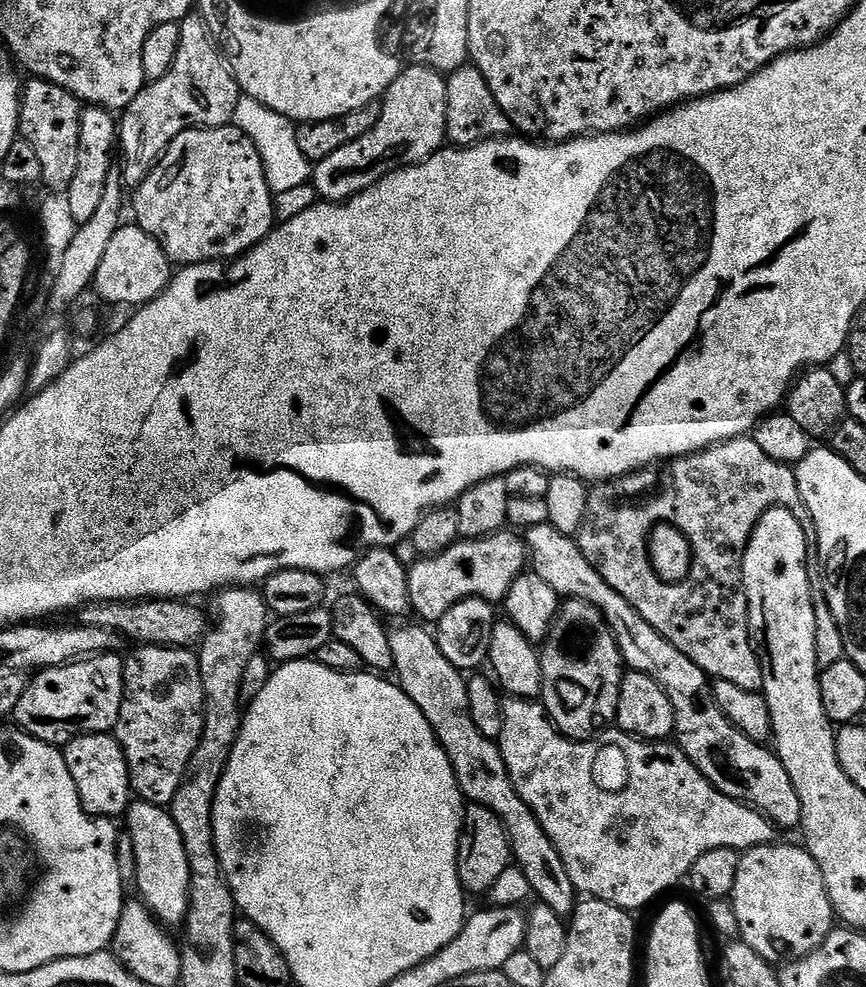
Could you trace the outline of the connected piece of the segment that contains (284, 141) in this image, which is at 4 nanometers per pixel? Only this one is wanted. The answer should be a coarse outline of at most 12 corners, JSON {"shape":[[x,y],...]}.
{"shape":[[241,95],[232,124],[254,142],[274,194],[296,192],[314,166],[297,125]]}

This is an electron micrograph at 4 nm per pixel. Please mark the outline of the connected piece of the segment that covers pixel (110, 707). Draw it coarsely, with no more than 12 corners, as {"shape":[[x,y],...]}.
{"shape":[[124,660],[46,668],[21,691],[21,732],[63,746],[111,733]]}

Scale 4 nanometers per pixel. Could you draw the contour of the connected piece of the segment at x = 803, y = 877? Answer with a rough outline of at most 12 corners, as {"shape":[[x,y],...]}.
{"shape":[[807,848],[741,855],[730,897],[739,939],[773,966],[834,927]]}

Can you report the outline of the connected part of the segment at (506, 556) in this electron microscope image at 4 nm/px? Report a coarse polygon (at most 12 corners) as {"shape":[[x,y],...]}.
{"shape":[[515,531],[457,540],[408,568],[413,613],[494,606],[530,564]]}

